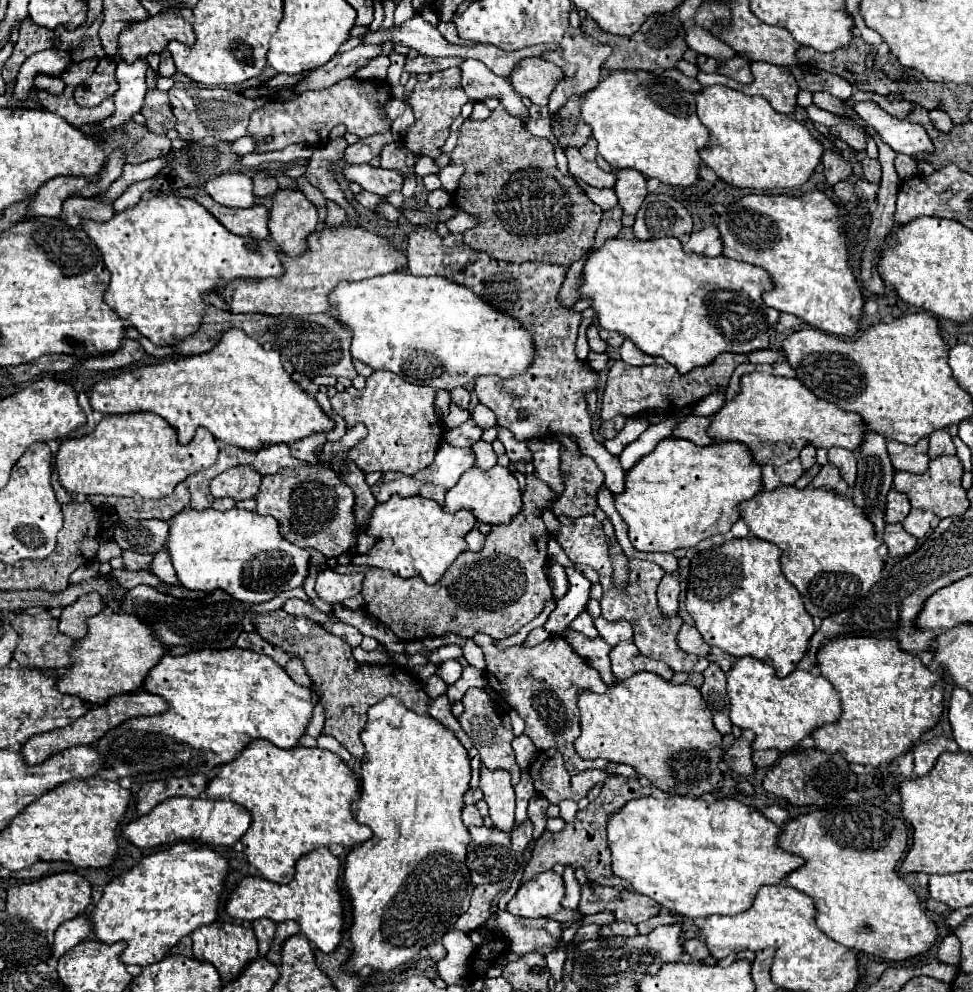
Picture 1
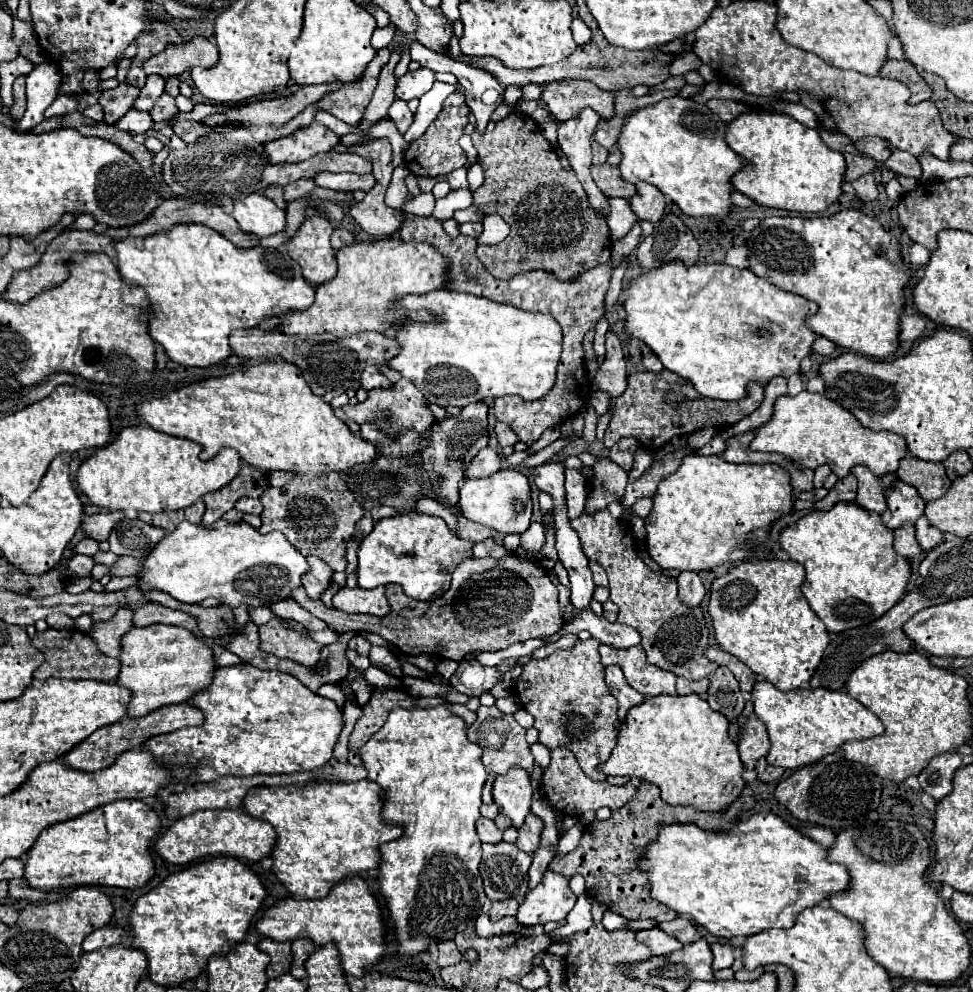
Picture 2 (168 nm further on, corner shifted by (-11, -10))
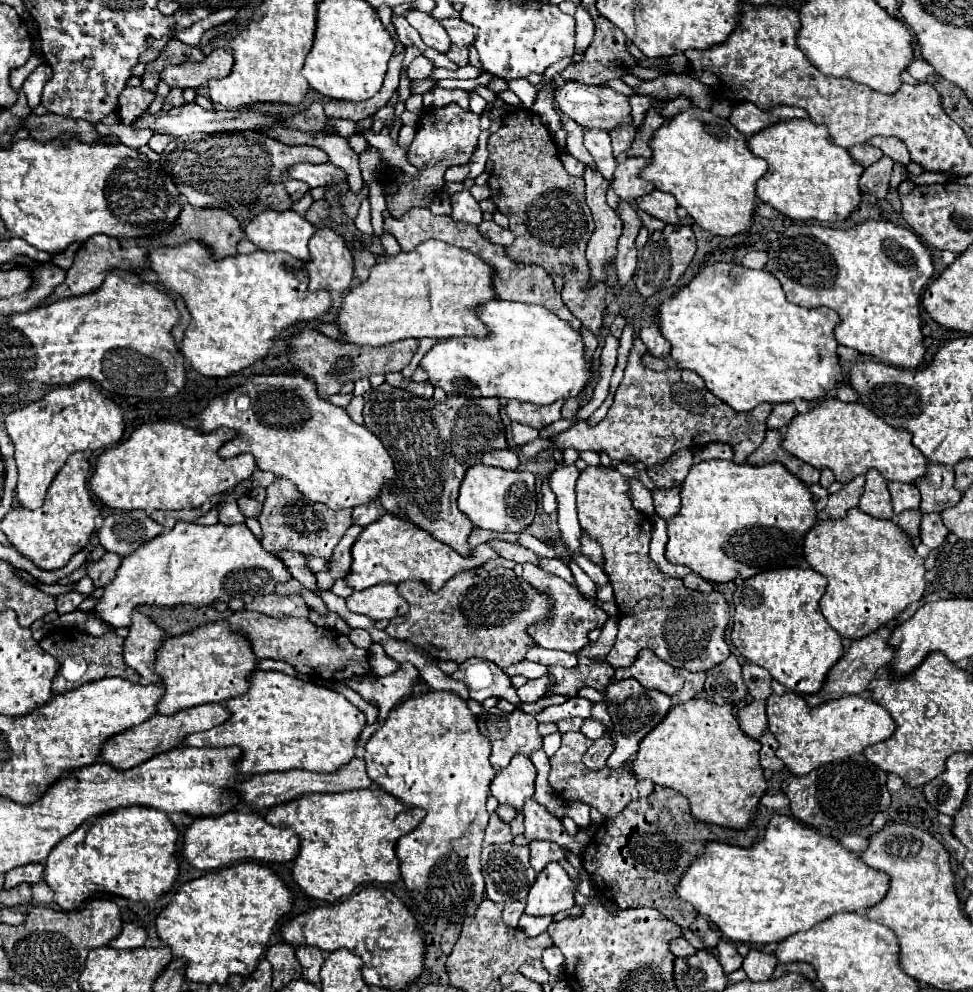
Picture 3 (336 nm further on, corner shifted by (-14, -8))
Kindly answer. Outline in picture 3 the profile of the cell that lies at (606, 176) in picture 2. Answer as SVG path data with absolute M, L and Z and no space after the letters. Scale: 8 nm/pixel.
M628 157L626 161L622 161L618 167L616 167L616 173L614 173L614 191L620 199L632 203L634 199L642 197L642 195L648 195L654 191L654 185L650 181L644 181L640 177L640 171L648 165L650 161L644 159L644 157Z

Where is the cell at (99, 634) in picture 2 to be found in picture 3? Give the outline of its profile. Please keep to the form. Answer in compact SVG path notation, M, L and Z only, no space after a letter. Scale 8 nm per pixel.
M134 613L130 635L124 641L124 661L128 667L138 671L140 677L144 677L148 683L160 683L160 677L156 677L151 667L156 661L156 649L168 639L166 631L160 629L154 619L150 619L144 613Z

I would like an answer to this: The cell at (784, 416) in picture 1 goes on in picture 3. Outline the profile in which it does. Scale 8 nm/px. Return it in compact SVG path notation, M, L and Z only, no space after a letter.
M824 399L808 413L796 415L792 419L792 425L786 427L782 445L788 453L802 459L804 463L808 463L816 469L830 469L836 475L836 481L840 481L840 483L848 483L856 475L866 475L868 469L876 469L886 481L914 483L916 479L924 477L926 465L928 465L928 459L912 445L912 433L908 433L904 429L890 427L884 419L874 415L862 403L842 403L838 399Z

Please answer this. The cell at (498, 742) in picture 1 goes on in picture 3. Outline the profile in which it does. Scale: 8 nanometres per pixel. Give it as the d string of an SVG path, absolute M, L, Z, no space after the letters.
M498 709L484 711L478 717L478 727L480 733L492 743L490 763L494 769L506 767L518 753L530 757L542 747L542 735L536 729L538 721L520 709L514 713L502 713Z

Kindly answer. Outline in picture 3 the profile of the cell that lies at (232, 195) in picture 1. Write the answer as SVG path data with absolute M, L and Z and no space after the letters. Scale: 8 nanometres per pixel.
M266 209L246 225L246 237L258 249L284 251L304 263L310 261L308 241L314 233L316 227L292 209L284 213Z

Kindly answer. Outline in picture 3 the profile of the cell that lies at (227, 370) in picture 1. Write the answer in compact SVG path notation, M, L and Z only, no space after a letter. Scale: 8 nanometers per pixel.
M256 375L248 385L230 391L226 397L212 399L198 421L200 431L220 427L238 431L236 439L222 445L220 457L252 453L262 471L290 479L306 499L324 503L334 511L378 499L382 487L396 479L394 463L382 441L364 425L354 423L346 409L318 399L316 383L310 377Z

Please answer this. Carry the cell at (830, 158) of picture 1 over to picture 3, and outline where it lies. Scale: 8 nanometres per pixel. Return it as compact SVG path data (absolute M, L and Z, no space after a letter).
M868 143L852 145L848 151L850 151L850 155L854 157L854 161L858 161L858 163L860 163L860 165L864 165L864 167L870 167L872 163L876 163L876 161L884 155L878 147L868 145Z

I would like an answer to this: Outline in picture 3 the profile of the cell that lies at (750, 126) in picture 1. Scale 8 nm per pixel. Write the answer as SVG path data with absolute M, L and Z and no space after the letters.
M808 119L776 123L754 135L748 147L768 163L766 175L756 185L758 199L794 221L844 221L862 201L858 179L864 167L850 157L848 149L832 141L824 125Z

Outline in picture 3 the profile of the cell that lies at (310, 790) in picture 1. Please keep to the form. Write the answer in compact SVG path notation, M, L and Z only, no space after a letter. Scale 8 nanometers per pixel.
M380 787L344 791L332 795L304 795L288 805L276 805L266 821L274 827L288 827L300 835L300 853L294 859L294 881L314 899L336 903L356 887L368 883L396 883L402 879L396 843L424 819L426 811L406 807Z

